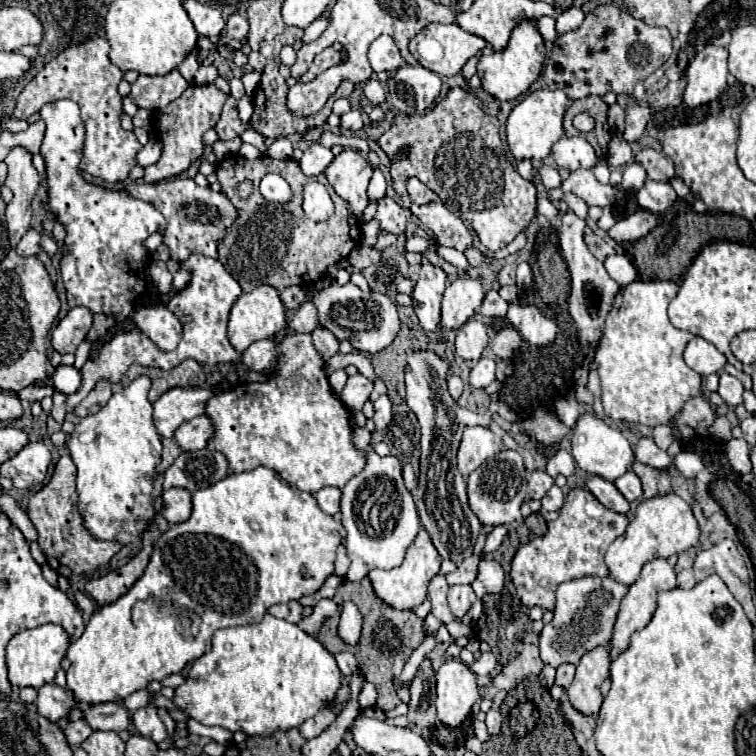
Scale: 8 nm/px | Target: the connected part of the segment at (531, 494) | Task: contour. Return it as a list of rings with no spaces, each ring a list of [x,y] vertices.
[[[534,471],[528,479],[528,501],[542,499],[552,485],[554,485],[554,479],[546,471]]]

